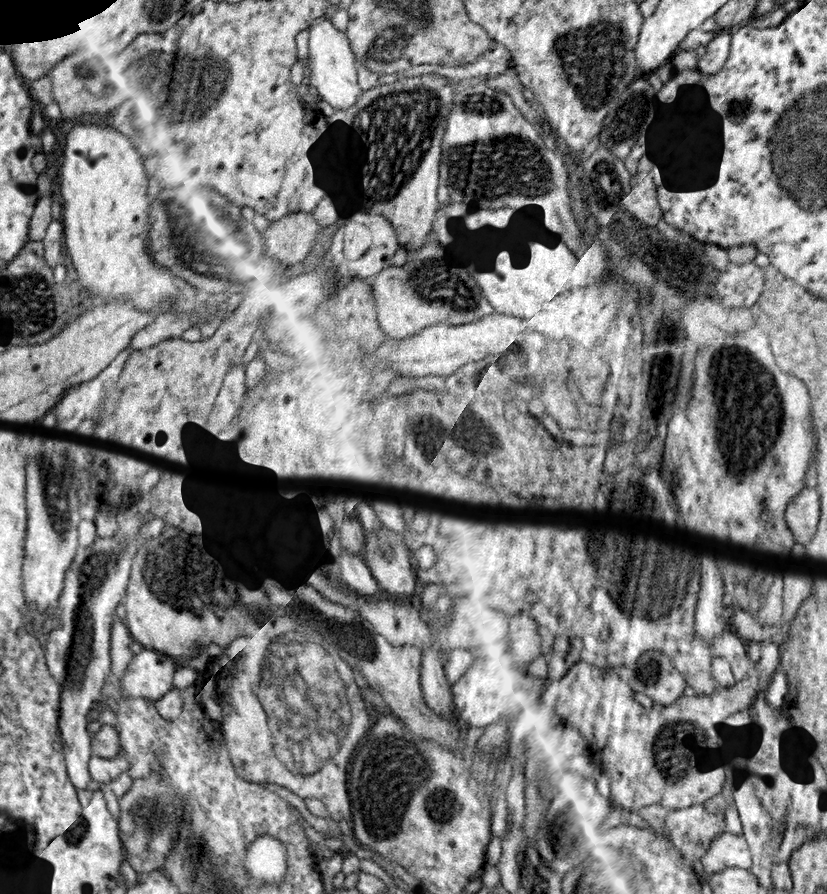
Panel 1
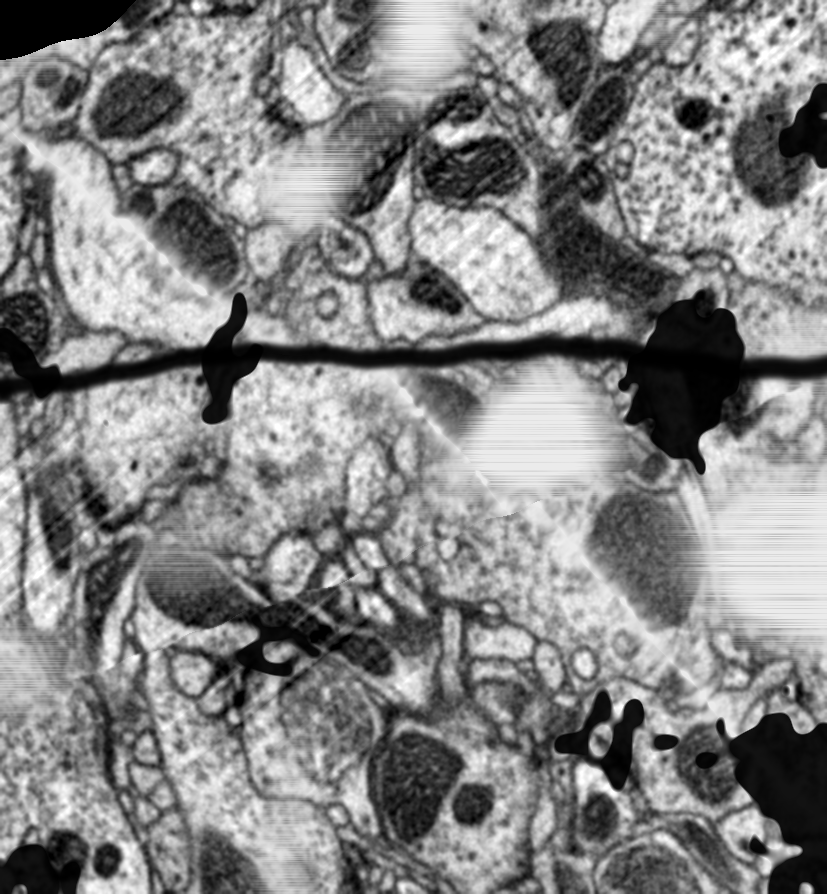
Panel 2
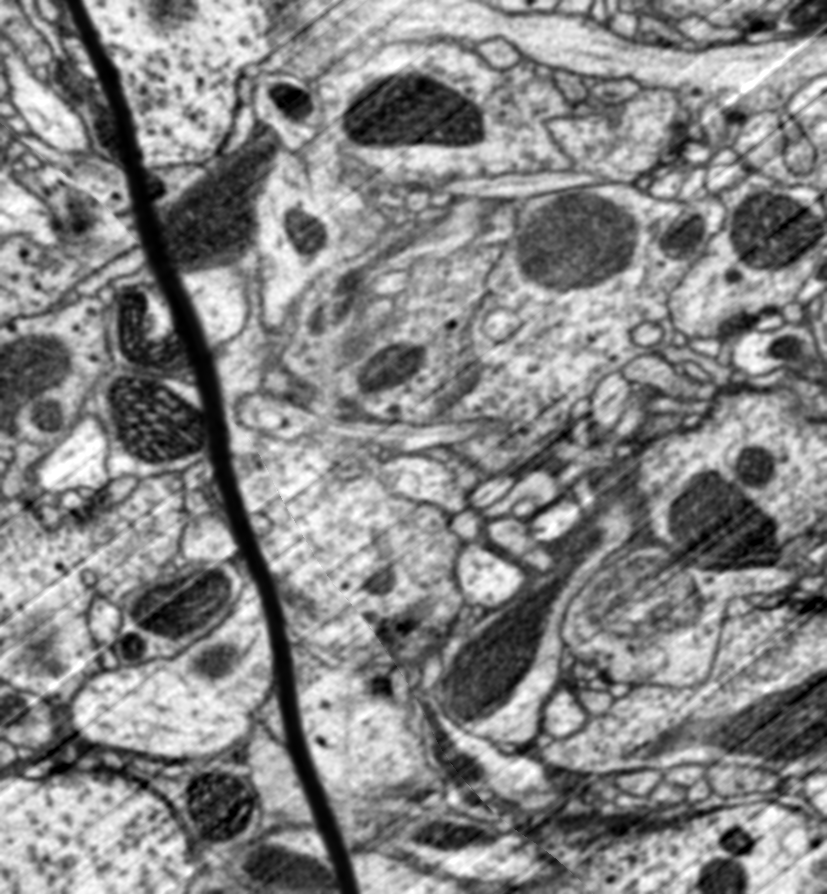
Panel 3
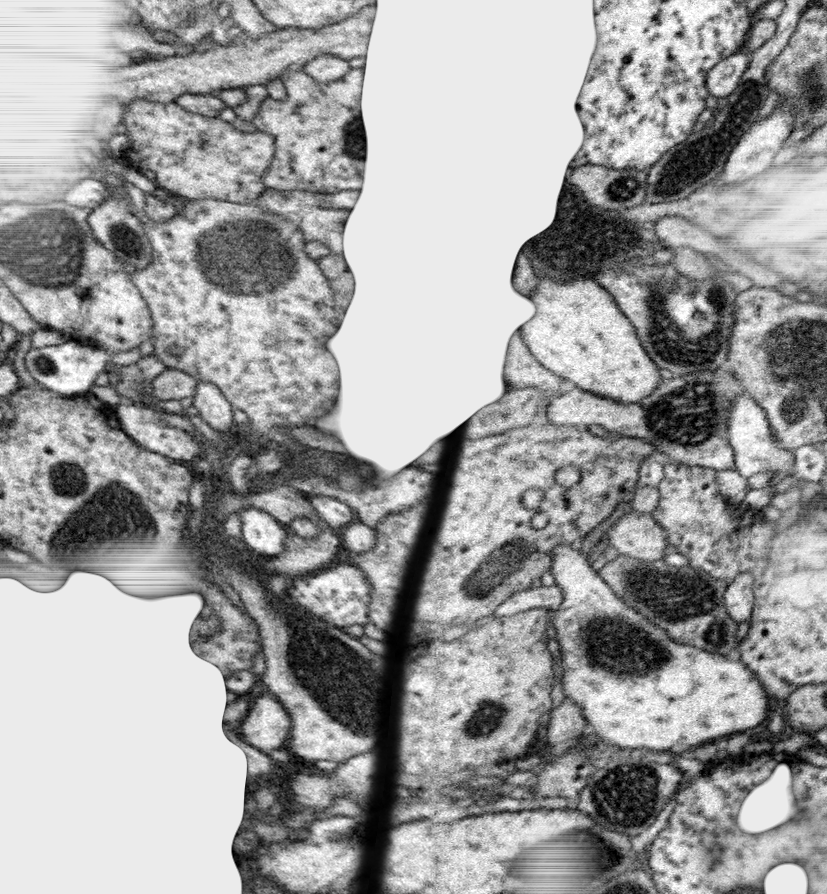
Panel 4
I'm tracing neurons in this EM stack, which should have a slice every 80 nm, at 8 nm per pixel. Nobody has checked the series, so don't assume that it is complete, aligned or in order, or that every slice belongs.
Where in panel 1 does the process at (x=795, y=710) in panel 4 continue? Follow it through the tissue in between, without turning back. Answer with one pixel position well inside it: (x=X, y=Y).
(x=86, y=83)

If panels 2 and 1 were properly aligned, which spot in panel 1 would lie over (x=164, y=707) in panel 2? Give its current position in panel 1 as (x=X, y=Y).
(x=126, y=704)

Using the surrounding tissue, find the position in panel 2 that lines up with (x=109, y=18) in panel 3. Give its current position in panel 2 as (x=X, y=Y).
(x=749, y=106)

